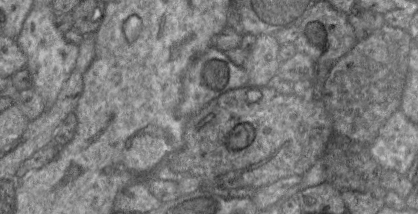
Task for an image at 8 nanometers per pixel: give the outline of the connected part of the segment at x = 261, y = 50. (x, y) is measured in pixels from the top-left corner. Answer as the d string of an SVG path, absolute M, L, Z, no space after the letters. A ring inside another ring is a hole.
M272 34L257 37L253 49L241 66L247 73L248 85L267 86L278 73L280 44Z

